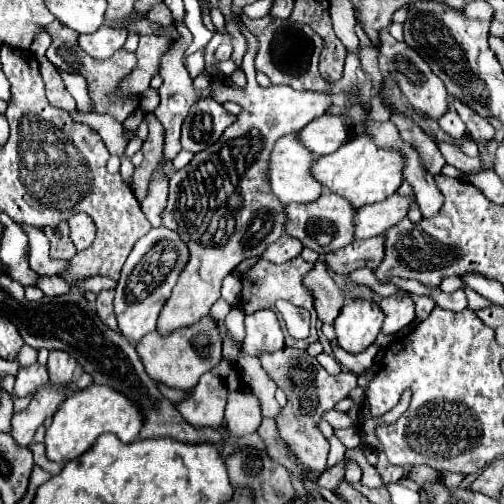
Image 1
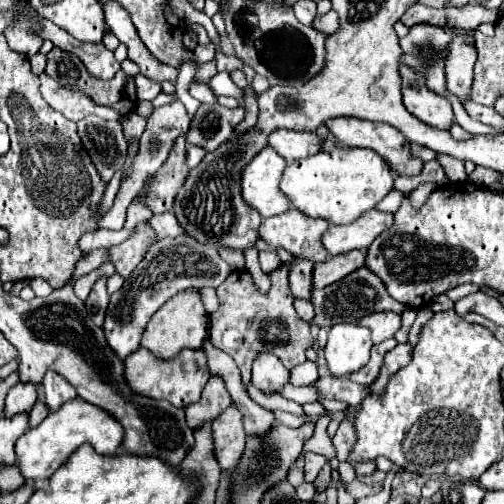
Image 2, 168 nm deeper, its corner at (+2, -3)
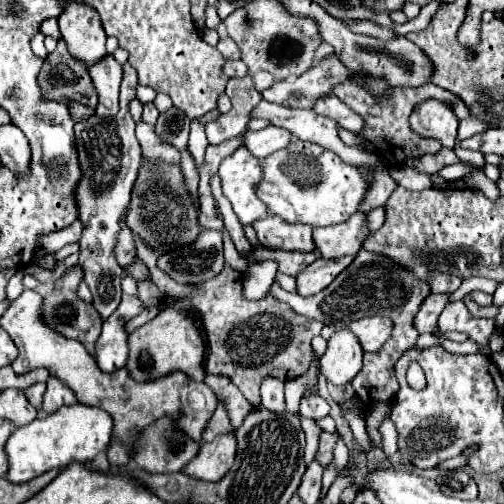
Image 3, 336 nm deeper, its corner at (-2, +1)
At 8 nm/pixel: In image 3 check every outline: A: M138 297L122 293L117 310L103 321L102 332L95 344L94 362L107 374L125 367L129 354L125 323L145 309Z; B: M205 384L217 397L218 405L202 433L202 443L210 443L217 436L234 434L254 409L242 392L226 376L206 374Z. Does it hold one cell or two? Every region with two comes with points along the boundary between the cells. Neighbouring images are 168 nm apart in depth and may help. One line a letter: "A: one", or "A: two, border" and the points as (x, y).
A: one
B: two, border (218, 403), (224, 406), (233, 429)

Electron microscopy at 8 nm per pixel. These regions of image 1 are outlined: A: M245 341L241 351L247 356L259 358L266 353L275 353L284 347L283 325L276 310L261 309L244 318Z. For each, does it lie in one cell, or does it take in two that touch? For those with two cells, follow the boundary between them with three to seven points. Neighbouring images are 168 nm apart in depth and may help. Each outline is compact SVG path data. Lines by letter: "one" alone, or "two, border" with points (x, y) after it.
A: one

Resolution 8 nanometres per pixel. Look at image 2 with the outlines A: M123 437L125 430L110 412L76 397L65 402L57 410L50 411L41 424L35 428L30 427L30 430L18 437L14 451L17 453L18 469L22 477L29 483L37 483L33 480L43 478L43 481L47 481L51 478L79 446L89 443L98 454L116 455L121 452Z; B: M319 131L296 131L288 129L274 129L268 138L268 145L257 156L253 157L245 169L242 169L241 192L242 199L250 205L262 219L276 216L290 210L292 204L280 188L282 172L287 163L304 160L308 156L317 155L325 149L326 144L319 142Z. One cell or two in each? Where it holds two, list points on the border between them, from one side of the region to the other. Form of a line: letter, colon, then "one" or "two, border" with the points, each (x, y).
A: one
B: two, border (268, 145), (282, 155), (287, 162)

